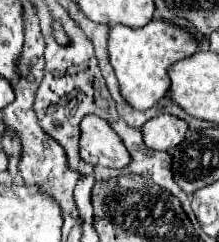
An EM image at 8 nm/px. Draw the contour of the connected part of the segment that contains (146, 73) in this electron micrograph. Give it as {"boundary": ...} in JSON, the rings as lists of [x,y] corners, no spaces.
{"boundary":[[[151,20],[143,28],[129,28],[115,24],[109,32],[109,60],[119,80],[121,96],[135,110],[147,110],[155,106],[163,96],[167,96],[167,68],[183,58],[189,58],[197,52],[197,40],[177,26],[171,26],[163,20]]]}

